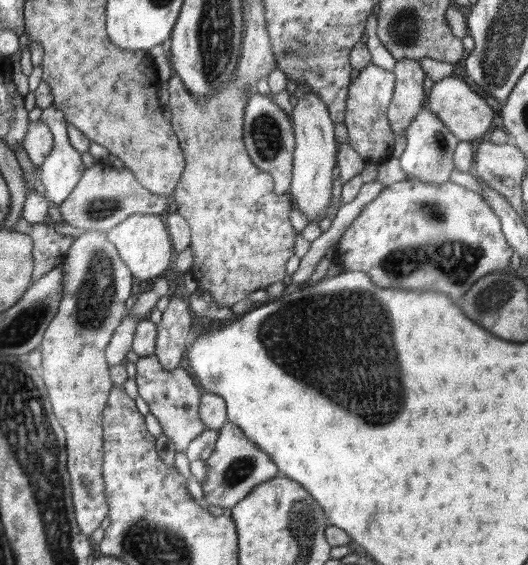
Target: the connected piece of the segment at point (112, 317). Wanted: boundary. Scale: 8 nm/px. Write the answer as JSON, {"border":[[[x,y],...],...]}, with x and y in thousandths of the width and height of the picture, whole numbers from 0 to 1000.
{"border":[[[165,407],[140,421],[123,451],[119,465],[119,520],[108,556],[87,577],[74,616],[80,630],[81,676],[89,685],[95,713],[114,752],[125,763],[129,788],[129,837],[133,837],[134,878],[144,901],[144,922],[152,940],[172,950],[189,933],[197,917],[206,912],[201,887],[201,862],[195,844],[197,781],[195,781],[195,724],[201,720],[208,690],[216,683],[206,662],[208,646],[201,641],[197,623],[237,561],[241,549],[235,538],[254,515],[256,490],[242,471],[231,462],[223,442],[205,427],[203,412],[186,407]]]}

